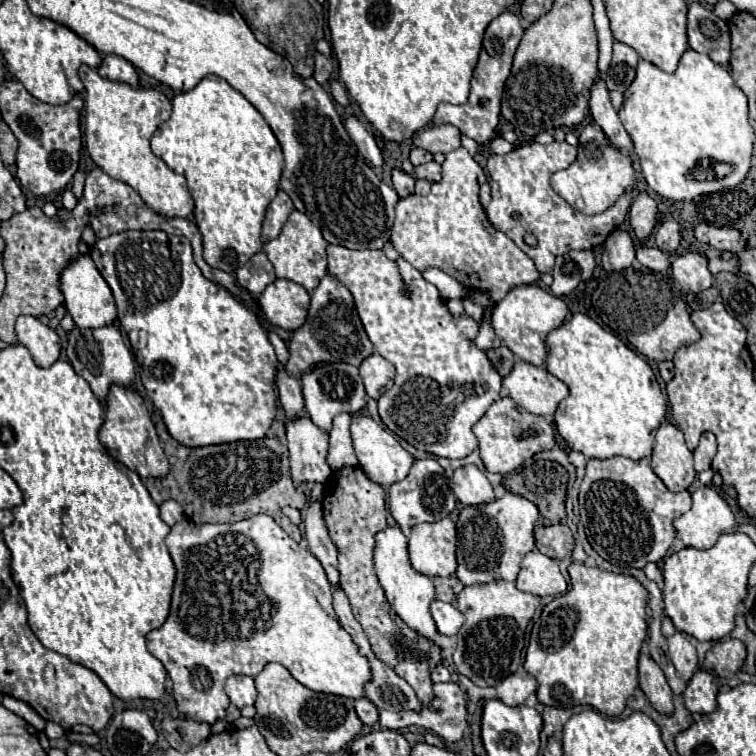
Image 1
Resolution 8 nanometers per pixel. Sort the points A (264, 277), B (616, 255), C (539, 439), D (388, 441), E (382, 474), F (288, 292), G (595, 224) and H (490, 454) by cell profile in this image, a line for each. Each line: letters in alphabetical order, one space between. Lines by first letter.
A
B
C H
D E
F
G

